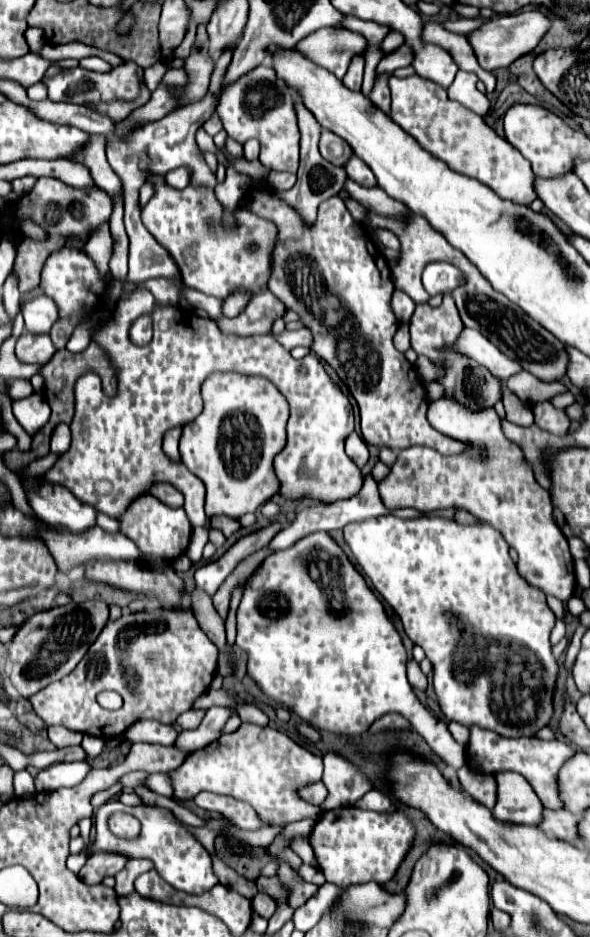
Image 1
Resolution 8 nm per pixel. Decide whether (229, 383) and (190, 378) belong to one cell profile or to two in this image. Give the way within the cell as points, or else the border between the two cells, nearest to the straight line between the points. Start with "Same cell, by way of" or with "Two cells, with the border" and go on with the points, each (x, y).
Two cells, with the border (183, 427), (193, 422), (202, 413), (203, 398), (201, 397), (201, 387), (205, 379), (209, 378), (209, 375), (215, 373), (239, 373)

